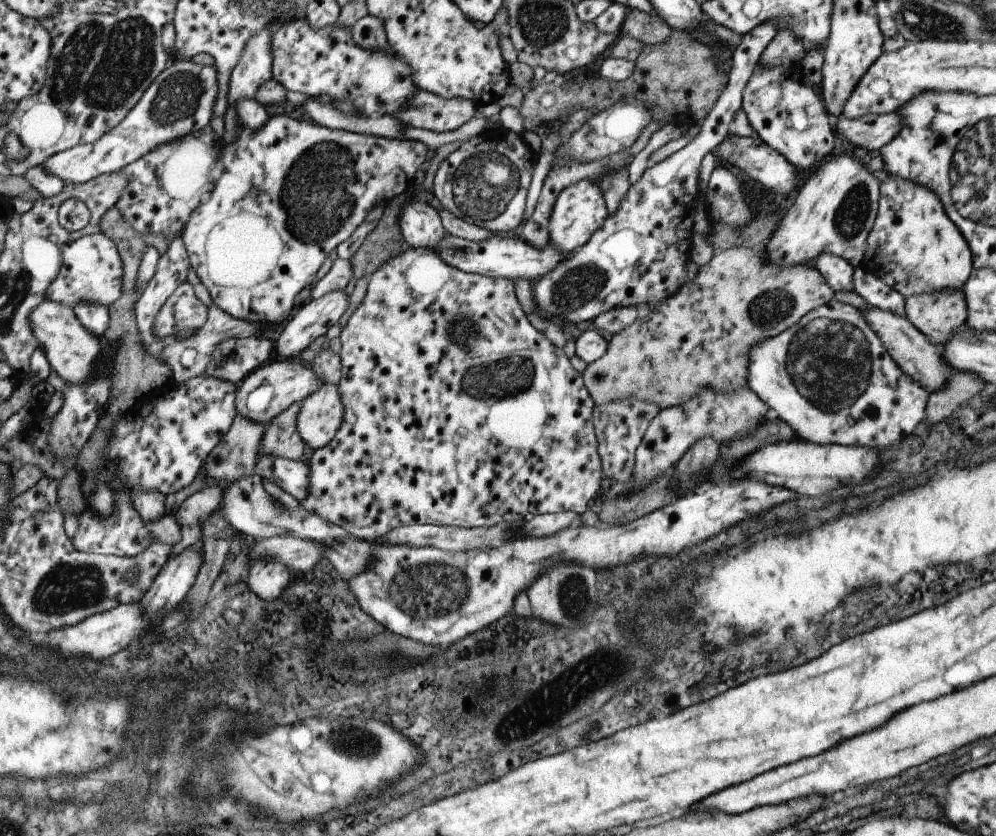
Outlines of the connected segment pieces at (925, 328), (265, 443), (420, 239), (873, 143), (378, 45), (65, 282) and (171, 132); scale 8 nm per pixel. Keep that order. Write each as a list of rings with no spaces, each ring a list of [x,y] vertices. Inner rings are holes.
[[[963,289],[934,291],[905,298],[905,317],[932,344],[939,347],[949,341],[967,319]]]
[[[301,402],[291,404],[285,411],[282,411],[278,416],[275,416],[266,426],[265,433],[261,440],[260,455],[272,455],[277,457],[284,457],[295,461],[300,461],[302,454],[304,454],[305,442],[300,438],[296,428],[297,416],[302,406]]]
[[[416,198],[401,208],[397,221],[406,246],[430,249],[446,234],[440,213]]]
[[[897,112],[881,115],[866,115],[859,119],[839,117],[836,125],[838,136],[855,146],[877,153],[898,134],[901,116]]]
[[[370,14],[364,16],[351,28],[353,41],[369,51],[390,52],[383,22]]]
[[[102,232],[86,235],[61,246],[62,266],[47,288],[47,298],[74,310],[79,303],[94,303],[108,308],[122,294],[123,262],[116,243]]]
[[[193,60],[177,61],[164,69],[147,88],[136,106],[124,120],[93,143],[76,145],[48,157],[43,169],[65,184],[81,185],[97,176],[112,174],[123,166],[138,160],[159,144],[175,141],[182,135],[204,130],[213,117],[218,94],[218,77],[215,64],[202,66]]]

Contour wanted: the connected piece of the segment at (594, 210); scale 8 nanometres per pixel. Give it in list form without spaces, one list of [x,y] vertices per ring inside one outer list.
[[[582,179],[562,189],[549,218],[550,244],[561,253],[570,254],[584,246],[609,215],[602,191],[596,182]]]

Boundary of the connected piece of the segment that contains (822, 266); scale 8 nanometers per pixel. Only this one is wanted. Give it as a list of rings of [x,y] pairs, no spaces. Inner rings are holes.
[[[822,253],[812,262],[827,283],[835,290],[847,293],[853,290],[854,267],[842,257]]]

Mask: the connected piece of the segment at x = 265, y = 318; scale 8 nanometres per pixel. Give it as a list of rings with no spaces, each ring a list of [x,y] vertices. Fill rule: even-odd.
[[[288,114],[281,116],[269,116],[269,121],[259,130],[253,133],[243,126],[239,129],[237,140],[232,144],[224,143],[218,154],[218,160],[222,164],[222,176],[215,182],[214,190],[210,193],[209,199],[200,203],[194,212],[191,212],[190,220],[185,225],[185,232],[181,236],[185,244],[191,267],[196,272],[202,284],[208,289],[213,303],[232,318],[266,325],[266,332],[258,338],[273,338],[279,331],[279,327],[288,320],[290,311],[294,308],[294,298],[301,298],[305,295],[309,285],[315,283],[320,276],[318,271],[328,258],[328,254],[334,250],[352,233],[362,222],[368,212],[374,208],[376,202],[384,201],[387,204],[391,198],[406,192],[412,187],[417,170],[426,160],[426,153],[429,148],[420,141],[414,139],[391,139],[388,137],[370,136],[367,134],[351,133],[329,129],[314,124],[310,120],[298,121],[292,119]],[[244,216],[260,218],[260,222],[244,222]]]

